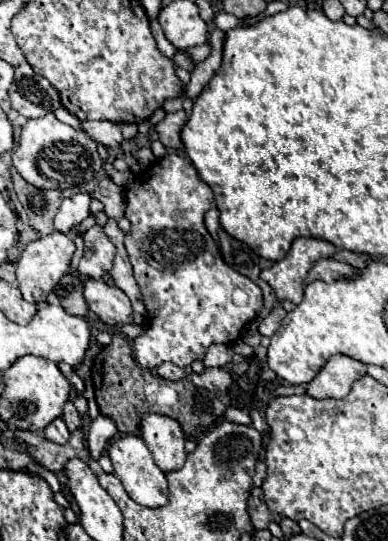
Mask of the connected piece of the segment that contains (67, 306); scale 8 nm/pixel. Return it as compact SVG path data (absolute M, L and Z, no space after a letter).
M64 275L60 279L60 283L48 293L46 303L52 305L60 305L64 307L64 311L68 311L70 315L80 315L80 317L88 317L88 305L82 297L82 279L72 277L72 275Z

